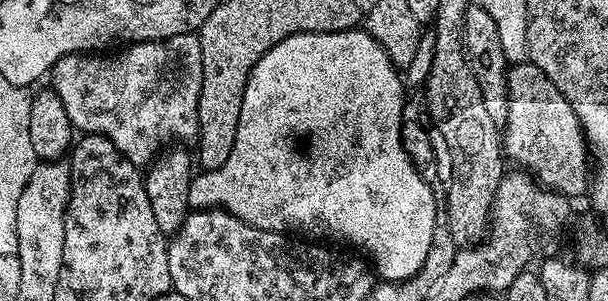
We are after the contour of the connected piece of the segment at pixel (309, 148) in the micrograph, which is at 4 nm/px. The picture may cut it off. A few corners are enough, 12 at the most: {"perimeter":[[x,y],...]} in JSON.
{"perimeter":[[365,28],[256,63],[191,210],[325,239],[382,281],[440,201]]}

